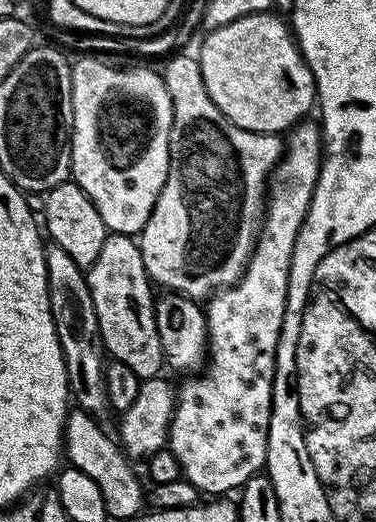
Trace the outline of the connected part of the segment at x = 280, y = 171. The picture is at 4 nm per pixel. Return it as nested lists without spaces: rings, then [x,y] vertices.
[[[304,120],[294,127],[286,135],[285,149],[283,156],[271,171],[269,175],[269,185],[265,191],[265,209],[263,212],[263,220],[259,228],[259,236],[255,240],[255,253],[251,255],[251,261],[247,263],[247,269],[243,271],[243,275],[239,277],[239,281],[234,286],[227,287],[226,290],[218,291],[211,295],[205,306],[207,316],[207,349],[209,351],[209,361],[206,363],[205,369],[198,376],[191,376],[183,387],[178,387],[177,397],[175,399],[175,415],[171,417],[171,428],[167,432],[167,441],[169,449],[173,452],[173,456],[177,456],[177,462],[182,477],[188,482],[196,484],[204,484],[207,482],[208,495],[211,496],[227,496],[230,490],[238,491],[248,480],[257,473],[260,473],[267,464],[267,437],[269,436],[269,424],[271,423],[271,397],[273,396],[273,388],[275,387],[275,353],[279,347],[279,333],[283,327],[283,317],[285,316],[285,308],[287,307],[287,281],[289,280],[289,272],[291,271],[291,257],[293,256],[293,248],[295,241],[299,235],[299,230],[303,226],[305,216],[311,207],[313,200],[313,192],[317,188],[317,180],[319,179],[319,169],[323,163],[323,136],[318,125],[315,126],[311,120]]]

